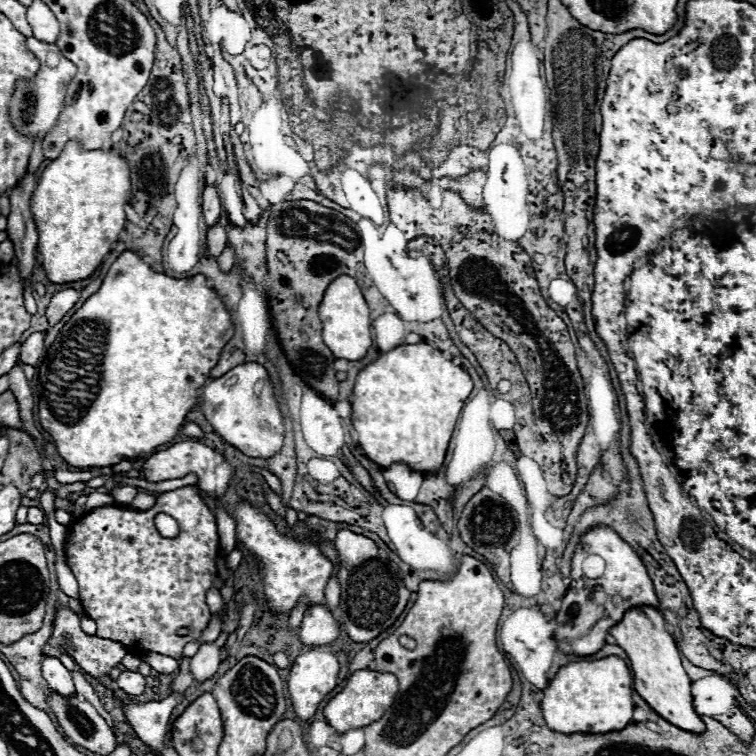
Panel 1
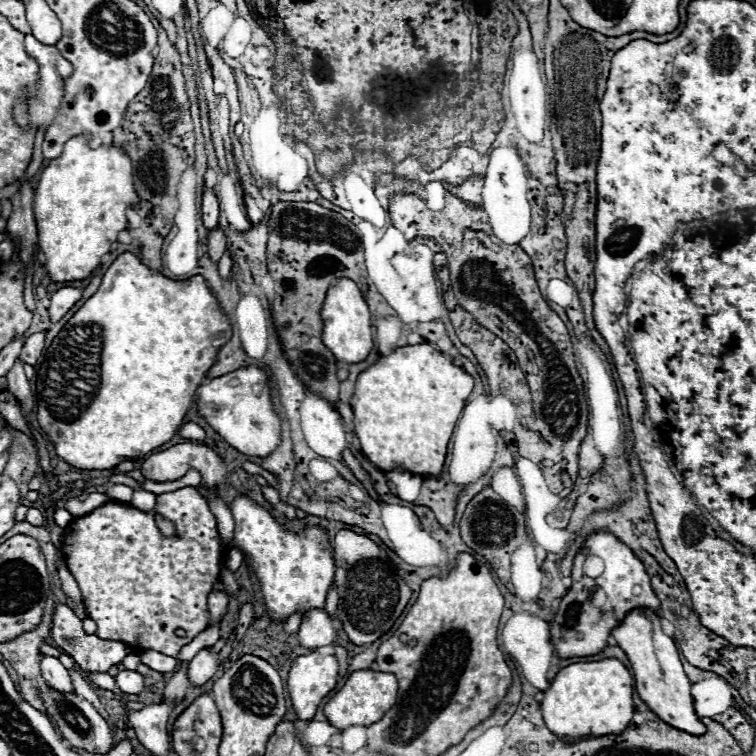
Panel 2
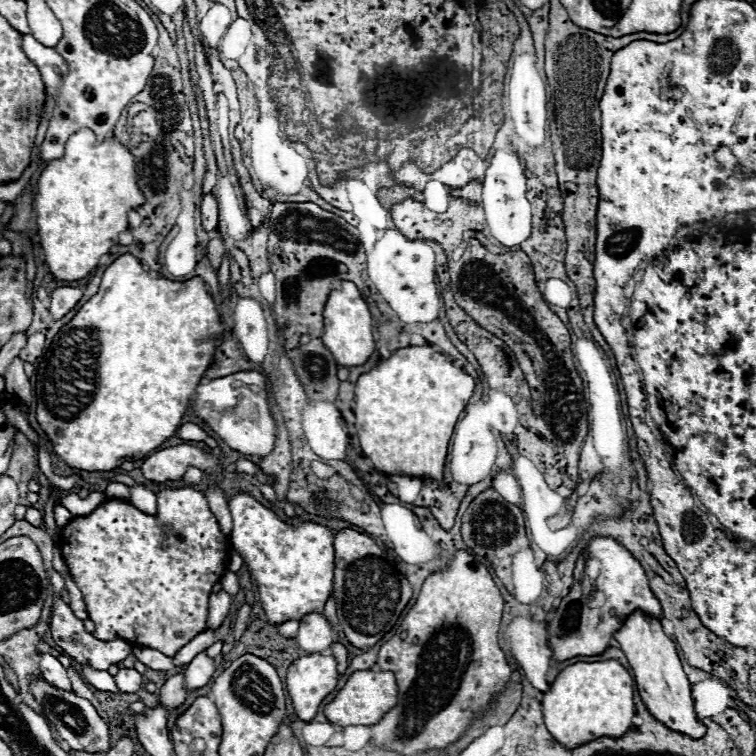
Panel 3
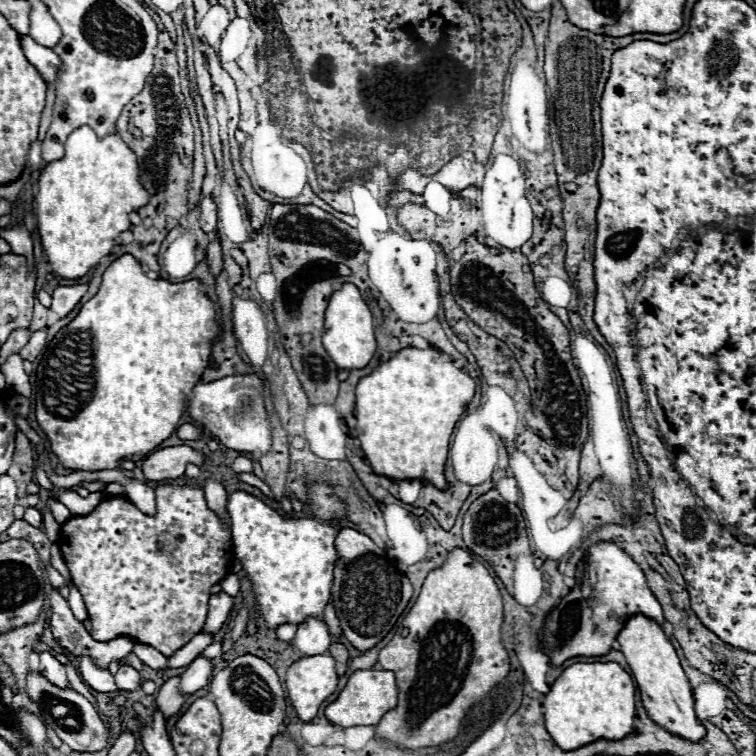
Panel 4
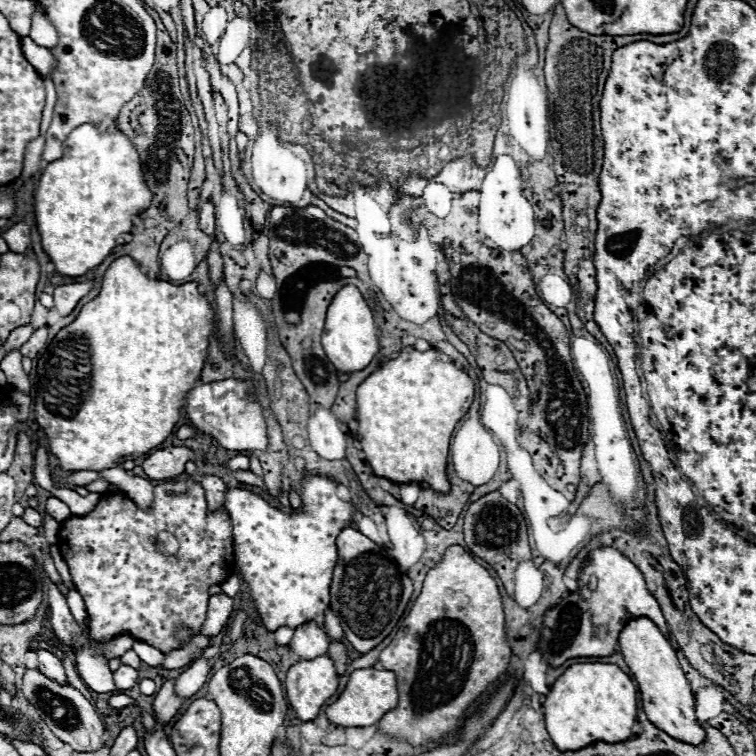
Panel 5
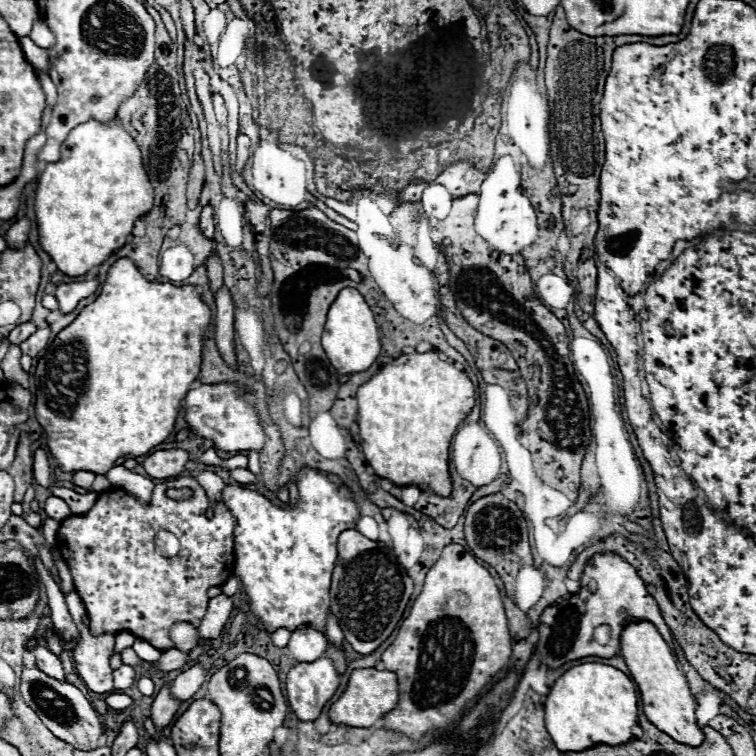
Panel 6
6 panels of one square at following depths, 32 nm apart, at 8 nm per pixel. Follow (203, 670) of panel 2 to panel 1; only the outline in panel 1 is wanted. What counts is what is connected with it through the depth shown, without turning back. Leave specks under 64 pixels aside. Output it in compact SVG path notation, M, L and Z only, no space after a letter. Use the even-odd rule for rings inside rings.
M216 642L202 644L190 662L194 680L198 682L208 680L218 670L218 664L220 664L220 648L216 646Z

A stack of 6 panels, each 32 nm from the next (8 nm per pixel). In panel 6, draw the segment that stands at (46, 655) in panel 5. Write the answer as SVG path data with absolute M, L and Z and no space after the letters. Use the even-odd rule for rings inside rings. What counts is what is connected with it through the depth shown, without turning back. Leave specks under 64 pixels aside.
M36 646L32 648L32 652L36 654L36 664L38 668L44 672L44 674L50 674L50 678L58 678L60 682L64 682L64 668L62 668L62 662L56 654L52 654L48 648L44 646Z

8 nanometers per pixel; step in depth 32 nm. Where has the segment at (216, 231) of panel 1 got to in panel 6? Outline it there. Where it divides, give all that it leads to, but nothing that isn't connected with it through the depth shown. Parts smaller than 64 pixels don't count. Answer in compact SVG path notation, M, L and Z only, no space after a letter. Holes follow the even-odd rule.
M212 252L212 256L206 260L206 268L208 268L208 278L210 278L210 288L212 292L218 292L218 288L224 282L222 282L222 262L216 252Z

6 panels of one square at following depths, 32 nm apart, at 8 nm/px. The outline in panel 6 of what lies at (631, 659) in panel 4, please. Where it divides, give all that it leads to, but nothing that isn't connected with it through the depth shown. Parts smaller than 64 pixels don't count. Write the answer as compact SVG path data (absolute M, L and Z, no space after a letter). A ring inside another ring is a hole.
M646 620L630 622L620 634L620 654L628 664L630 676L638 686L644 714L648 720L676 742L698 746L704 740L702 728L696 724L694 716L694 696L690 694L686 676L678 668L678 662L666 644L666 640L658 634L656 626Z

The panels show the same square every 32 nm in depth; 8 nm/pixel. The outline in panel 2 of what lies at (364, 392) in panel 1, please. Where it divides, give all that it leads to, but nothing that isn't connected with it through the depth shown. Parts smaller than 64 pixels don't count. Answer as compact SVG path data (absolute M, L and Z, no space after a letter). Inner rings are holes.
M430 344L402 346L390 352L388 356L380 356L376 364L360 372L354 396L350 400L354 410L354 430L358 434L362 452L368 456L370 462L374 462L384 472L402 466L414 474L440 476L448 440L472 388L474 388L472 376L462 368L454 366L446 354L434 350Z

